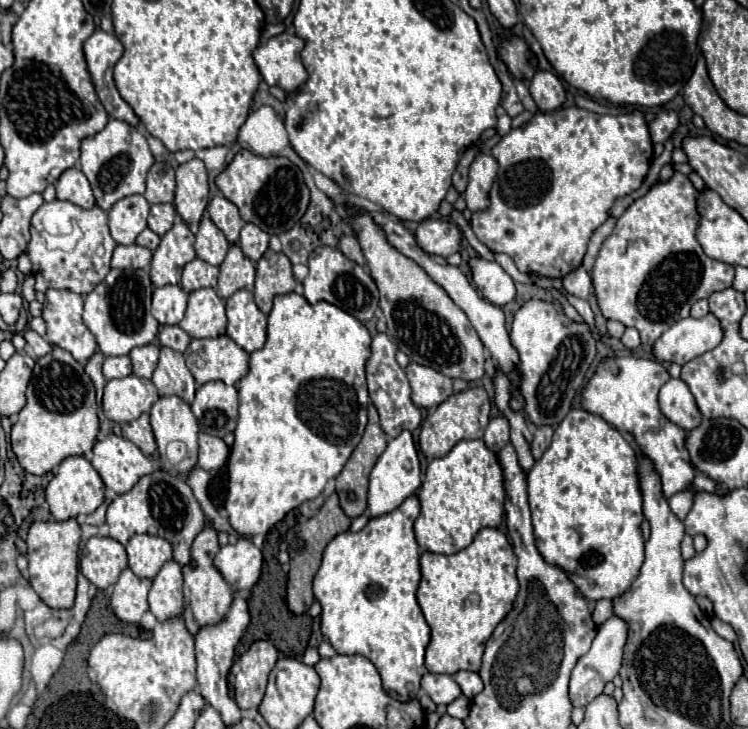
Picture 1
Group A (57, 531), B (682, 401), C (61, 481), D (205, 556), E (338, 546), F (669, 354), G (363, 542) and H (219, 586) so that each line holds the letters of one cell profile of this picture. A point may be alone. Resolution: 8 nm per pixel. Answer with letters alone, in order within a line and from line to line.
A
B
C
D H
E G
F

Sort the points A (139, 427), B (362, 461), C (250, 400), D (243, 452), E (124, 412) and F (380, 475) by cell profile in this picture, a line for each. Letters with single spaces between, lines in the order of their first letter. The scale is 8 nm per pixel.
A
B
C D
E
F

